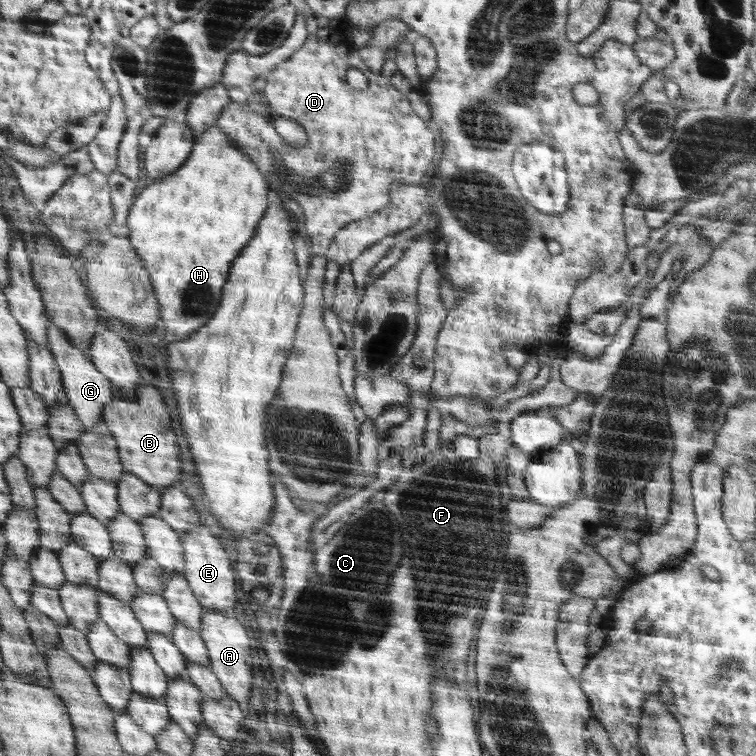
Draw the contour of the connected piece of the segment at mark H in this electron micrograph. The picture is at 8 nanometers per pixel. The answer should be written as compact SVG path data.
M212 126L208 128L208 131L196 135L196 141L193 144L191 153L186 159L186 164L180 170L177 170L174 174L166 178L156 180L156 182L149 181L148 186L141 192L140 196L133 199L131 203L133 207L129 216L130 237L133 240L134 248L137 249L137 253L141 256L142 260L145 260L147 271L152 272L158 300L162 300L162 318L164 318L164 323L167 327L165 341L168 344L186 341L209 323L213 315L216 314L217 308L221 303L223 286L229 280L230 267L237 259L237 256L241 254L241 251L248 246L253 235L256 234L258 223L264 218L265 212L269 208L268 188L266 188L266 182L264 182L264 175L256 161L251 160L248 153L238 150L236 140L233 140L230 136L226 136L222 129Z

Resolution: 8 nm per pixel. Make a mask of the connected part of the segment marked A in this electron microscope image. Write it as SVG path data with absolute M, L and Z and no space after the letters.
M206 609L203 612L199 635L206 645L209 667L222 683L225 695L246 708L246 702L249 701L252 688L252 665L250 661L253 660L246 628L234 615Z

